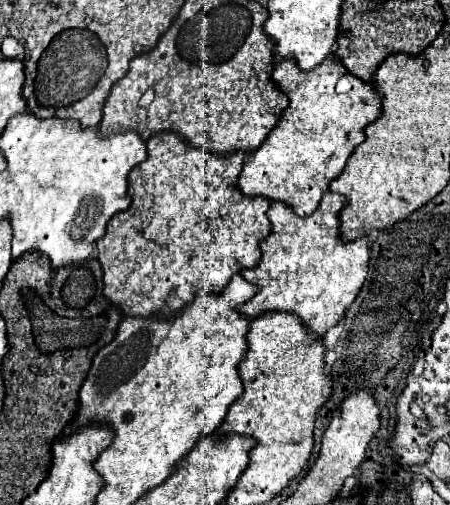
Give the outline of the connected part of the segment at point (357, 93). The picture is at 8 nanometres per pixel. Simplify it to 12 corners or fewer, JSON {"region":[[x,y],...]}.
{"region":[[335,49],[315,69],[281,59],[289,107],[247,157],[239,187],[317,209],[381,115],[375,85]]}

